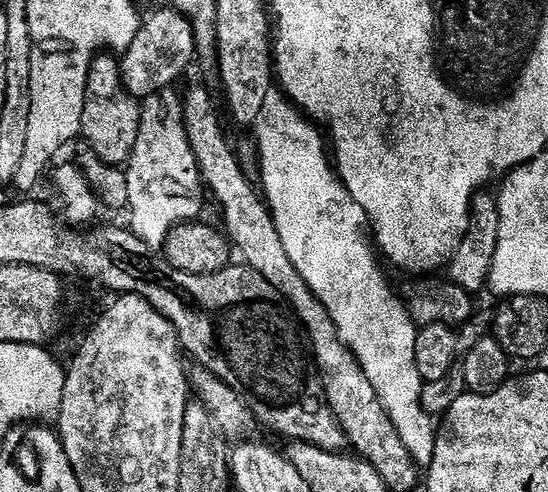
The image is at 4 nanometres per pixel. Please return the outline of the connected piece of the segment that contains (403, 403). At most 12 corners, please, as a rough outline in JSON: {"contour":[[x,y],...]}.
{"contour":[[281,91],[252,128],[285,253],[426,470],[414,323],[364,206]]}

